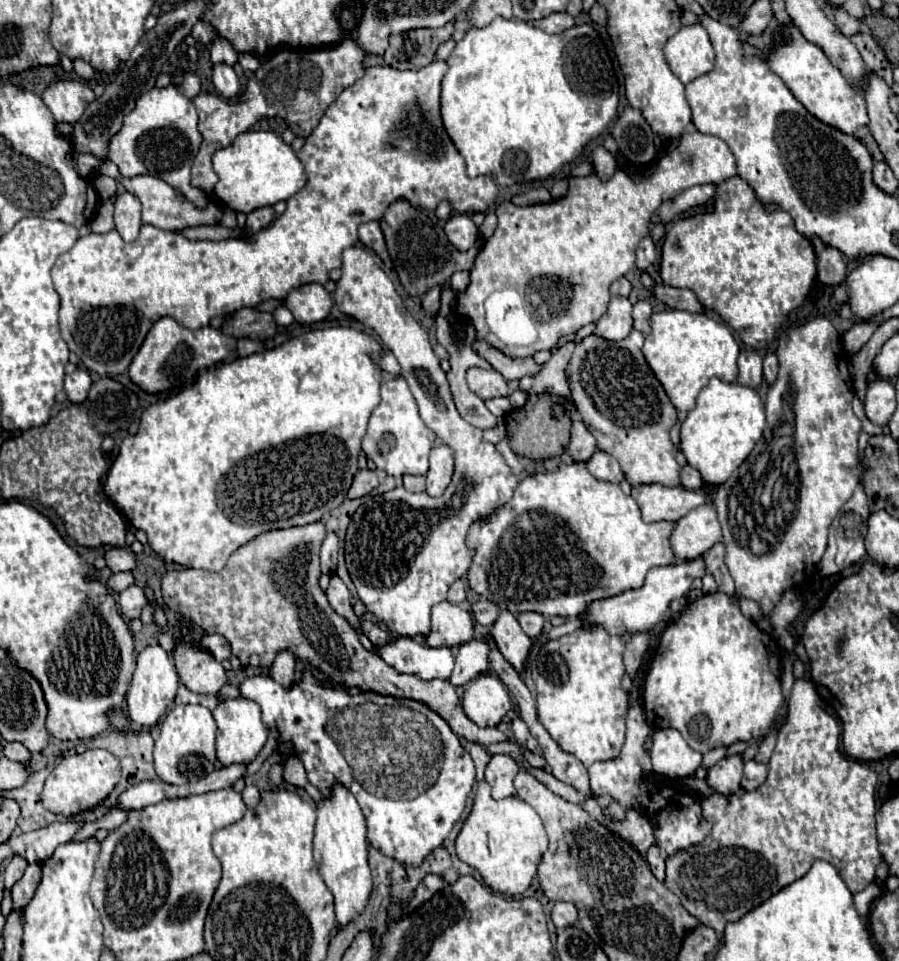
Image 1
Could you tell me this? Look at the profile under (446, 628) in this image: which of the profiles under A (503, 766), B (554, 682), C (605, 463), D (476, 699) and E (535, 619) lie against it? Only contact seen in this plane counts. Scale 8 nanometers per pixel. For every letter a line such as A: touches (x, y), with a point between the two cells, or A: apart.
A: apart
B: apart
C: apart
D: apart
E: apart

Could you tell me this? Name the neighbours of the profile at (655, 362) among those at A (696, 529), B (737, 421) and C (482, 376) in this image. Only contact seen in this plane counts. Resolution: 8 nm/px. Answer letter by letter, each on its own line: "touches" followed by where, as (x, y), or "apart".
A: apart
B: touches (705, 386)
C: apart

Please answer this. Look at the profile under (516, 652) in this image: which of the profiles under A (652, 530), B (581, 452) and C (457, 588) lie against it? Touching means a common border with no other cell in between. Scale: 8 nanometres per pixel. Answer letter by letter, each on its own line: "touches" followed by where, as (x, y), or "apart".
A: touches (509, 611)
B: apart
C: apart

